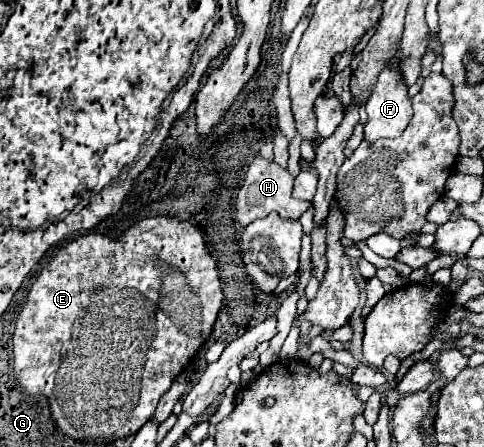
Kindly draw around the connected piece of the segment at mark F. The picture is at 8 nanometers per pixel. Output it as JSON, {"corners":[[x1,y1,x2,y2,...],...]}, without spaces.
{"corners":[[381,71,375,91,367,101,369,123,365,125,365,139,377,141,381,137,397,137,411,121,413,107,405,83,397,79,397,71]]}

